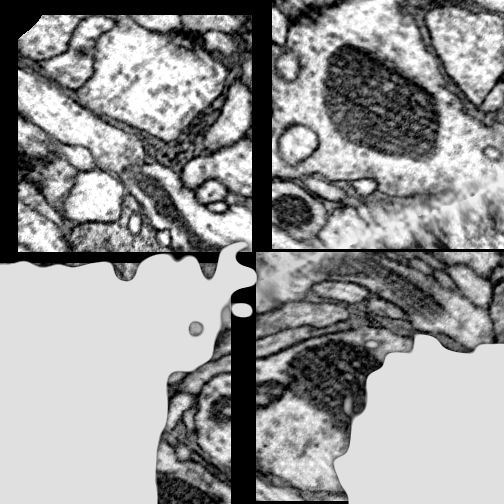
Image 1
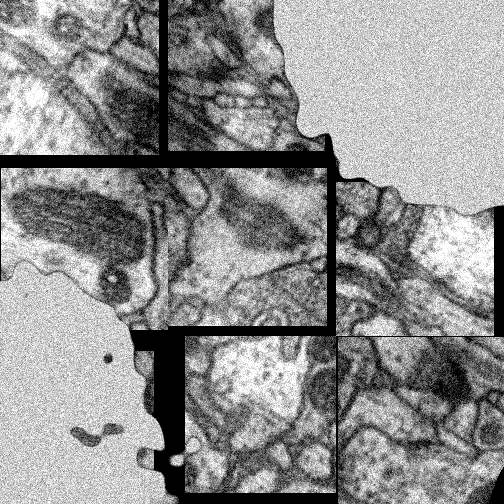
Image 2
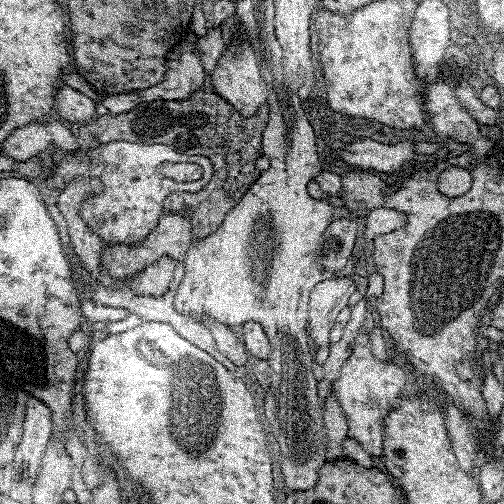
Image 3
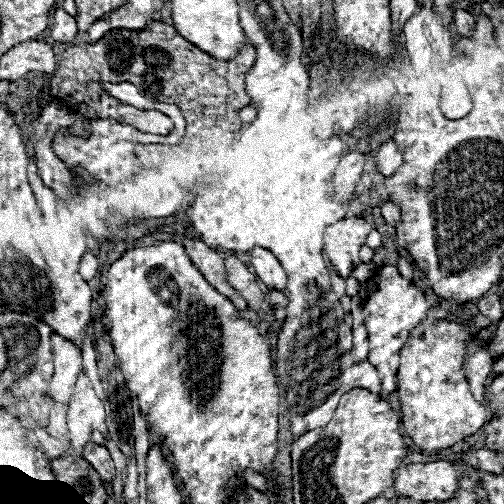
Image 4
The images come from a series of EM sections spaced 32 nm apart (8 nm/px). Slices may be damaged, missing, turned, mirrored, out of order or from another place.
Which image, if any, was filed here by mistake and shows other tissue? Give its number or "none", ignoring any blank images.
none

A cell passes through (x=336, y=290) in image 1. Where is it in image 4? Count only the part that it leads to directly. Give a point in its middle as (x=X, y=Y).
(x=270, y=271)

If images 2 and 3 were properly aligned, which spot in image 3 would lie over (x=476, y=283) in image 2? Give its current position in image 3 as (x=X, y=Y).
(x=336, y=36)

